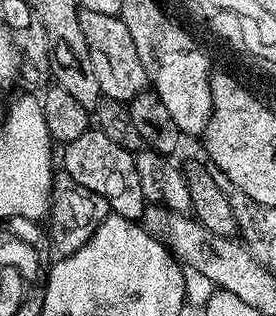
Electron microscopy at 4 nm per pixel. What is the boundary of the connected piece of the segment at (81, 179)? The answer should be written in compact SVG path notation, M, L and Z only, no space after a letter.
M96 127L79 135L79 139L68 142L64 149L64 173L71 175L75 183L83 183L83 187L95 191L95 195L103 195L116 216L140 222L147 202L143 195L143 186L139 183L139 171L135 171L135 156L130 150L119 147L119 143L112 139L107 139L107 135L103 135Z

